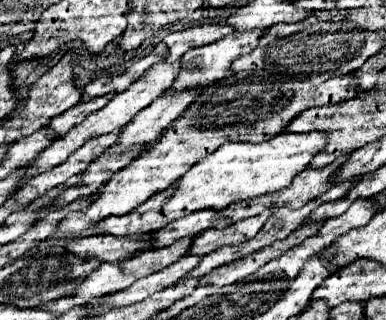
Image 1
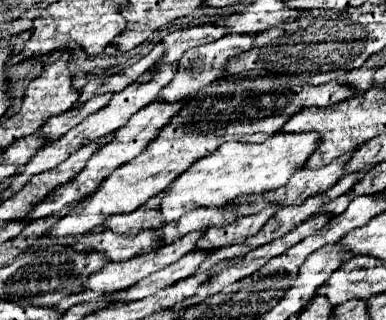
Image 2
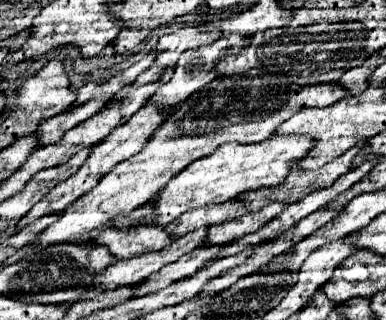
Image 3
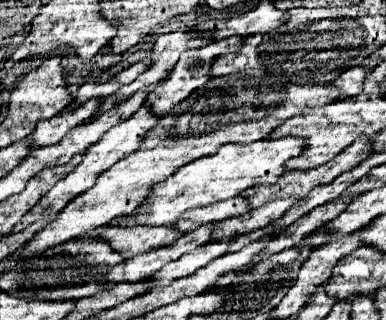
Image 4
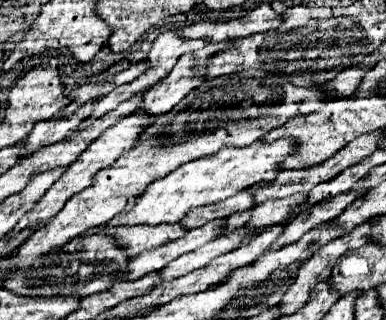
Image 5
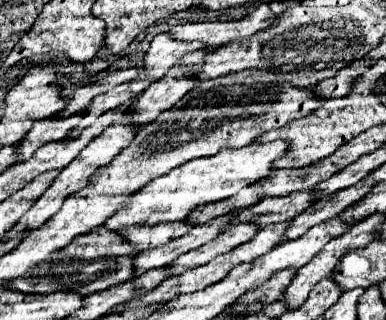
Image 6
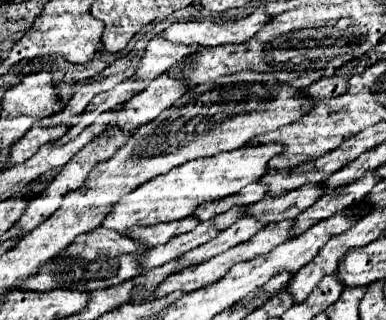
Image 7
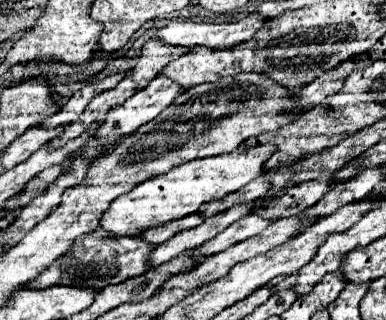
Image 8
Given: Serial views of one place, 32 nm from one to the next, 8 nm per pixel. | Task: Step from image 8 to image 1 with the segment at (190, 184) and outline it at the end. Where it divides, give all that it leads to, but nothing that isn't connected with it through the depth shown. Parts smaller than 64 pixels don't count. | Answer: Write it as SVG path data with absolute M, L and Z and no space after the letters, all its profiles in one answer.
M284 132L260 144L244 144L244 142L222 144L212 156L206 156L204 160L194 164L184 174L184 178L178 180L178 190L166 200L162 212L168 220L178 220L188 212L224 210L230 204L278 192L288 184L292 184L292 178L302 170L306 170L312 158L324 148L326 148L324 132L306 132L306 134Z

